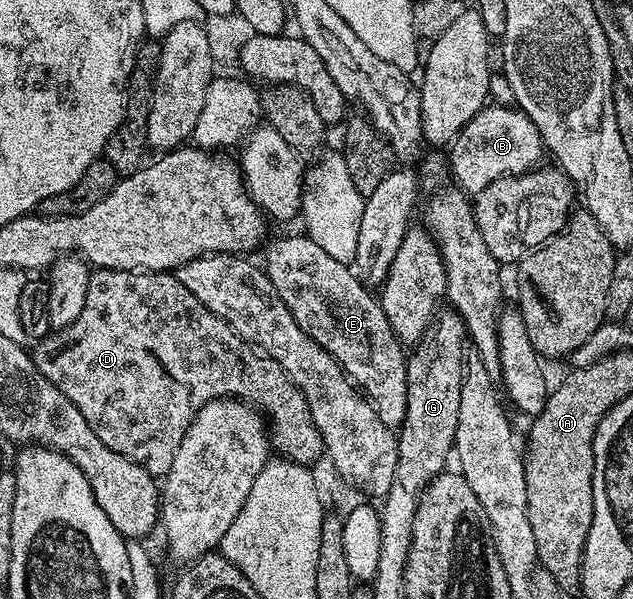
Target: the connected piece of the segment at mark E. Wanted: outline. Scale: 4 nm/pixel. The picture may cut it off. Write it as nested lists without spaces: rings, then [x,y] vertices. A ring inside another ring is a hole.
[[[275,238],[270,242],[271,239],[265,246],[265,273],[273,288],[277,288],[277,296],[285,300],[293,320],[334,356],[347,377],[361,388],[373,412],[381,416],[381,424],[402,426],[407,407],[405,350],[395,337],[378,297],[359,282],[348,263],[333,260],[311,238]]]

